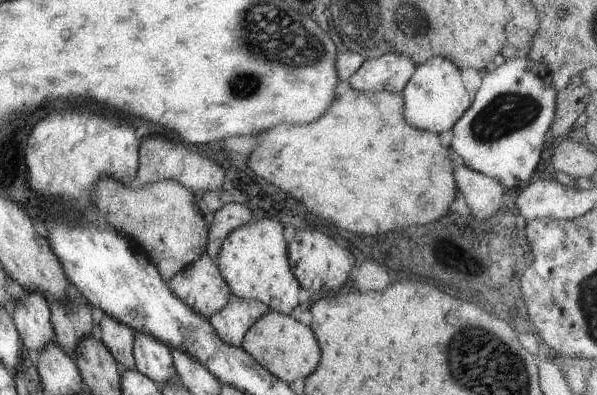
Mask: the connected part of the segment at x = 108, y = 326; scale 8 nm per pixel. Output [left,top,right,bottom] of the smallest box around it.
[99,314,135,370]

